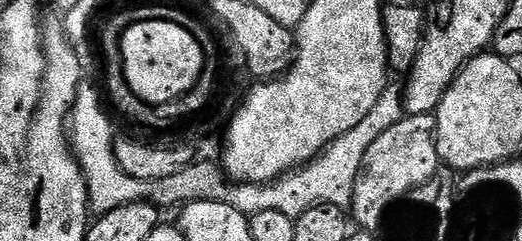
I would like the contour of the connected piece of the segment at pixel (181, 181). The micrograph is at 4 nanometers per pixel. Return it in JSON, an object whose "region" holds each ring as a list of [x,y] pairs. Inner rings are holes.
{"region":[[[89,83],[82,84],[81,88],[78,89],[77,98],[73,104],[71,144],[74,153],[77,155],[77,162],[81,164],[81,170],[85,172],[85,181],[89,185],[89,203],[92,212],[97,215],[110,213],[119,207],[130,205],[136,201],[151,201],[158,207],[166,207],[165,205],[181,207],[191,201],[214,201],[215,203],[227,203],[231,207],[235,207],[235,211],[246,215],[252,215],[259,211],[279,211],[283,215],[294,219],[301,217],[308,209],[314,208],[319,204],[334,204],[335,207],[348,210],[353,203],[355,179],[361,170],[361,160],[367,151],[367,147],[371,147],[371,143],[375,143],[375,139],[379,139],[379,135],[383,135],[383,131],[395,127],[395,123],[399,123],[401,118],[406,116],[402,86],[400,84],[393,84],[386,84],[379,103],[375,103],[375,107],[371,107],[371,111],[368,113],[367,119],[363,119],[363,123],[351,127],[351,131],[347,131],[347,135],[343,135],[331,142],[325,148],[325,152],[309,162],[309,164],[302,165],[294,169],[292,173],[287,173],[284,177],[278,177],[276,181],[270,181],[267,185],[231,183],[225,175],[224,168],[216,160],[213,160],[213,162],[201,161],[201,159],[194,160],[193,164],[186,167],[183,171],[179,171],[179,175],[171,175],[171,179],[163,179],[162,181],[131,179],[131,175],[127,175],[127,171],[123,171],[123,167],[119,167],[119,163],[115,159],[113,154],[113,142],[115,140],[113,125],[109,122],[109,117],[105,114],[105,109],[101,106],[101,101],[97,98],[96,91],[89,86]]]}

